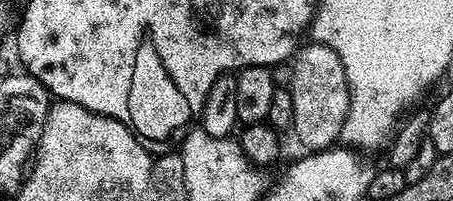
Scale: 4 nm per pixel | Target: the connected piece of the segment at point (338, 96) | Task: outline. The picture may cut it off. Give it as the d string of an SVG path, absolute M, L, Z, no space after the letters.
M315 41L301 46L291 56L293 97L293 121L291 130L296 130L296 139L309 152L315 153L331 148L339 140L350 109L350 93L346 81L346 69L338 61L338 53Z

